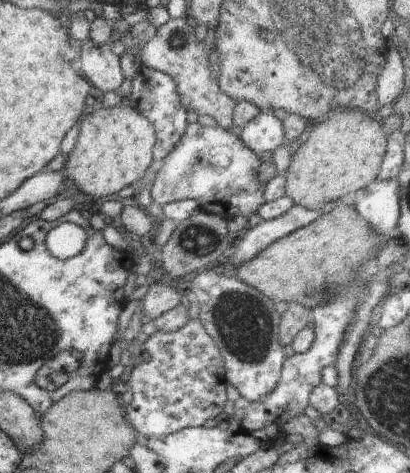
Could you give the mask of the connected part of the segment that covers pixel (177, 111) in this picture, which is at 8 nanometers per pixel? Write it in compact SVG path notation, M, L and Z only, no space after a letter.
M142 64L138 67L138 71L134 73L134 78L131 82L132 89L129 96L125 98L125 103L150 120L150 123L154 126L156 136L156 143L153 147L153 159L163 160L180 141L188 125L187 111L182 105L178 84L167 73L147 68Z

